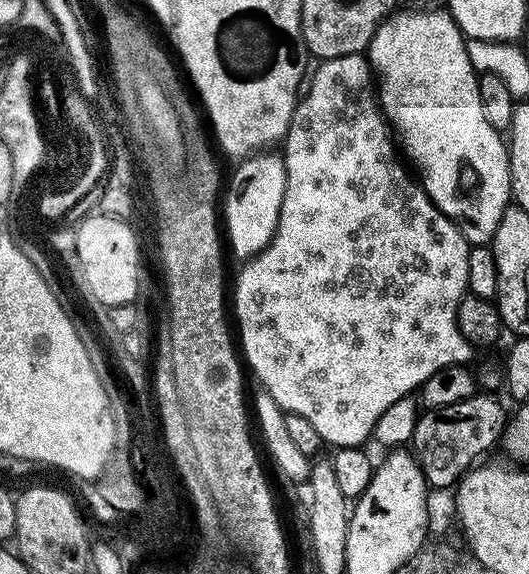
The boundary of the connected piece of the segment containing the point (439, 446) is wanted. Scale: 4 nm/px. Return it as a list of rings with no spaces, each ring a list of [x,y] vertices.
[[[482,394],[453,402],[453,406],[424,411],[415,427],[410,447],[428,485],[432,489],[454,489],[472,465],[483,458],[478,456],[485,455],[494,444],[496,447],[500,443],[508,419],[509,412],[503,409],[501,401]]]

